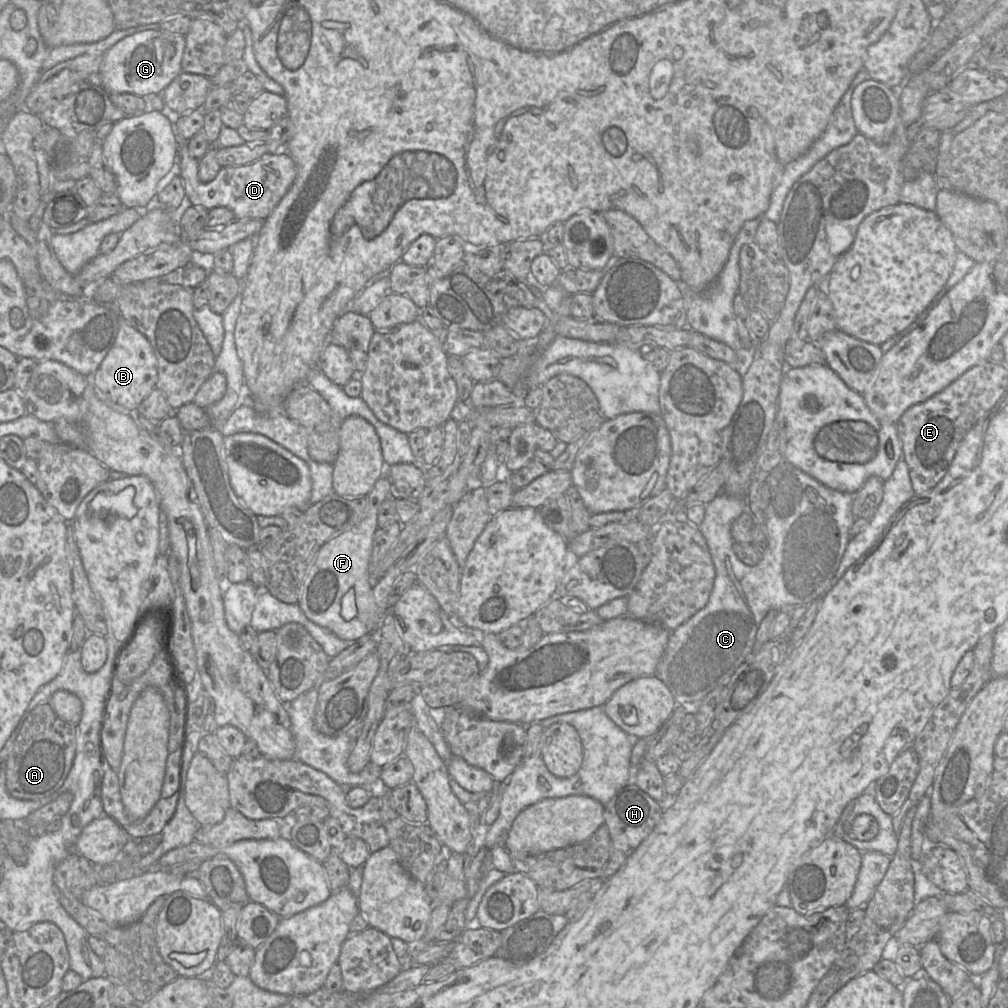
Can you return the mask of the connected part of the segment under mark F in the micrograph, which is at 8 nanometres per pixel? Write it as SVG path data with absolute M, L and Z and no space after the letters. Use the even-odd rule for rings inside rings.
M382 475L367 494L368 506L364 519L358 525L327 541L320 547L307 570L302 584L297 604L300 606L303 613L309 620L330 630L342 640L355 641L364 635L373 634L375 631L379 630L382 624L383 616L379 615L379 611L374 601L372 587L369 583L368 567L372 552L373 535L378 529L378 509L387 498L392 498L389 491L390 483L386 476ZM349 590L353 590L354 594L354 615L348 615L342 610L342 598Z

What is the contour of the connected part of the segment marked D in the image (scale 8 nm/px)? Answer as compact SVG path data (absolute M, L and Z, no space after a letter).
M175 130L175 135L178 138L178 157L179 157L179 164L180 164L180 177L181 177L183 184L184 184L185 195L192 205L203 206L208 210L211 209L211 208L215 208L215 207L226 207L234 213L235 220L239 220L239 219L261 219L261 220L265 220L272 213L272 211L277 206L277 204L282 199L282 197L287 193L287 191L289 190L290 186L292 185L293 181L296 178L297 168L296 168L294 161L285 151L278 151L278 152L266 154L266 155L262 156L261 158L259 158L258 160L256 160L256 161L254 161L250 164L245 164L245 165L241 165L241 166L222 167L220 169L220 171L218 172L217 176L212 181L206 182L206 183L202 182L198 177L198 169L200 167L199 159L196 159L196 158L194 158L190 155L189 150L188 150L187 141L180 140L180 138L177 135L176 130Z

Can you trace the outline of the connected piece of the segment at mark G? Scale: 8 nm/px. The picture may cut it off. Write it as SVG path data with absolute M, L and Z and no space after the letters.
M147 30L128 36L103 55L99 75L108 94L130 93L137 96L161 94L182 72L185 36L165 31Z

